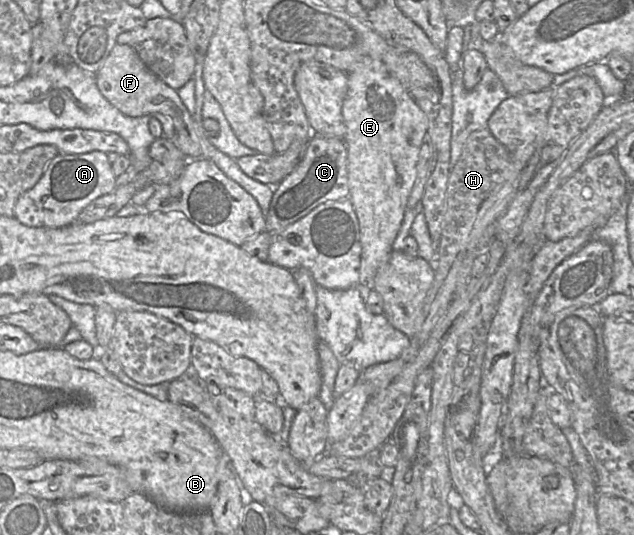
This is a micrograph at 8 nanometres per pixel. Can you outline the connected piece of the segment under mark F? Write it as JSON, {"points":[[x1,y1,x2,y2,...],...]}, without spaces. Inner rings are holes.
{"points":[[116,44,102,68,95,74,101,94,119,111,130,117,140,117,152,113,169,116,175,127,176,146,191,159,204,158,194,120,181,101,176,90,154,75,140,59,134,48]]}

